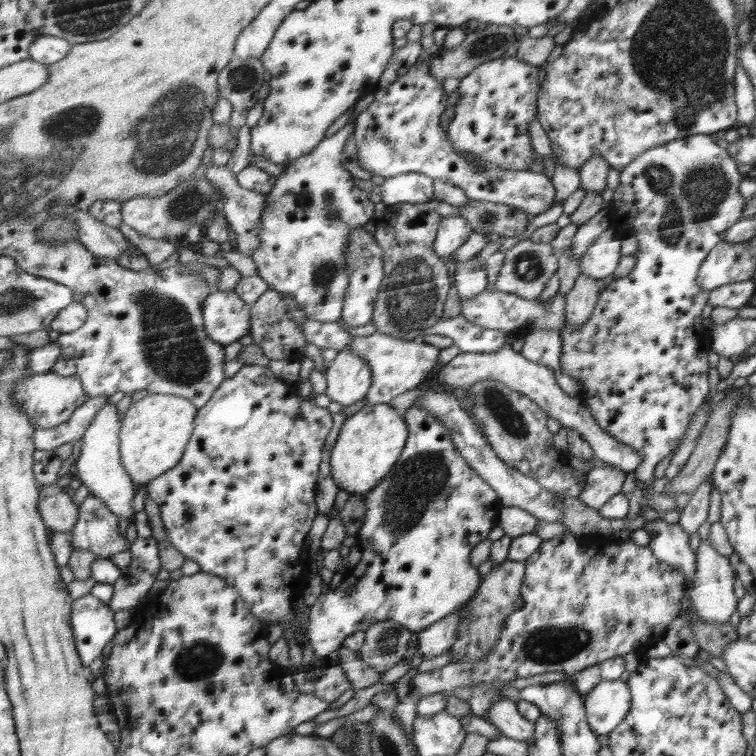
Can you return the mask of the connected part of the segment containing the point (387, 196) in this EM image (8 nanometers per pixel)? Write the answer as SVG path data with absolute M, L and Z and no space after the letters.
M405 172L388 177L380 187L382 204L426 203L434 197L433 178L421 172Z

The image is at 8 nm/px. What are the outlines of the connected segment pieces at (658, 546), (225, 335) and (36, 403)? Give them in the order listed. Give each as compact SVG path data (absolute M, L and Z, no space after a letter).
M662 518L648 522L649 547L659 561L670 564L690 581L696 573L698 553L689 545L689 533L675 524L666 524Z
M214 291L203 306L204 329L212 341L232 344L248 332L248 306L238 293Z
M56 372L48 374L31 373L24 382L18 384L16 388L16 405L22 405L24 411L32 417L33 425L36 429L58 428L62 424L68 423L72 415L84 406L89 400L87 385L80 374L74 376L62 376Z

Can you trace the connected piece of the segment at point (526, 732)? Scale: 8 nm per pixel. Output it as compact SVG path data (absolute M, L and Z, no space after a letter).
M506 698L498 699L486 710L488 721L503 733L502 736L519 741L532 739L535 722L524 718L517 710L517 703Z

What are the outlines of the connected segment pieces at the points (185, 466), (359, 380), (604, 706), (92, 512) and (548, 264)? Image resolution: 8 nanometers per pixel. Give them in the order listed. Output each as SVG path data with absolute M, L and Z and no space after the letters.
M252 364L244 365L234 376L224 380L212 394L210 400L200 408L200 416L196 416L196 436L192 436L192 444L188 444L188 452L184 452L184 460L171 471L164 472L159 478L152 479L146 484L148 497L159 507L161 520L168 533L172 546L175 546L185 559L194 560L201 572L211 573L213 576L222 577L228 584L235 586L242 594L251 609L251 613L258 619L270 620L270 622L290 622L292 634L296 636L298 620L294 615L293 598L302 597L303 590L312 577L310 566L306 562L304 542L306 532L312 526L312 520L316 518L316 478L318 478L318 466L320 466L320 452L324 446L324 438L328 436L332 428L332 416L327 408L316 408L308 400L300 400L294 392L288 392L290 388L268 376L268 367Z
M352 350L340 351L326 368L326 396L331 402L348 406L362 400L372 382L371 366Z
M620 679L598 683L583 700L584 706L588 704L587 720L591 728L602 735L614 731L631 706L630 689Z
M89 495L81 507L80 522L72 533L72 548L88 549L97 558L112 560L128 543L118 532L118 518L99 497Z
M525 239L503 252L502 264L494 289L534 299L540 296L558 260L552 258L550 243L535 243Z

